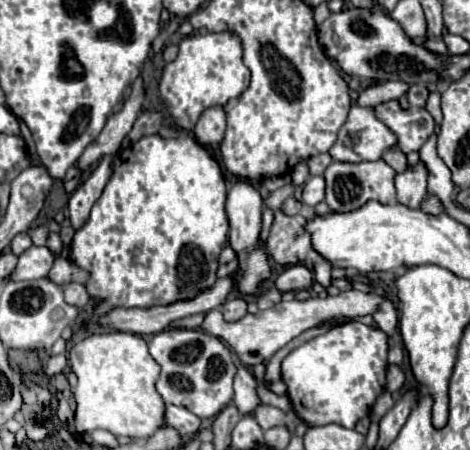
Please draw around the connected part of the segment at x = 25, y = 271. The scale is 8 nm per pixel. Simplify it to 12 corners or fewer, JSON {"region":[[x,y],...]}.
{"region":[[30,246],[18,258],[12,280],[46,278],[58,254]]}

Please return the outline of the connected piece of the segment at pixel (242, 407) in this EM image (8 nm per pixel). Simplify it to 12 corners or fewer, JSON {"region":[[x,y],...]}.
{"region":[[238,358],[234,404],[240,414],[252,414],[260,404],[256,378]]}

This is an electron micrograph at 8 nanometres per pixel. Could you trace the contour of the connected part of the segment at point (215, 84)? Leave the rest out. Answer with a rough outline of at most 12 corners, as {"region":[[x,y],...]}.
{"region":[[190,34],[160,98],[190,132],[250,86],[240,40]]}

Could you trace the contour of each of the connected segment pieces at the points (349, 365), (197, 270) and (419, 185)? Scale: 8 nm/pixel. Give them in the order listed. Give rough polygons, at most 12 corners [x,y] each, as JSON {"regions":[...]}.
{"regions":[[[336,324],[282,360],[308,426],[352,430],[386,386],[388,334]],[[192,134],[120,148],[70,260],[116,306],[212,286],[224,172]],[[424,162],[396,174],[400,204],[420,208],[426,196],[428,170]]]}

